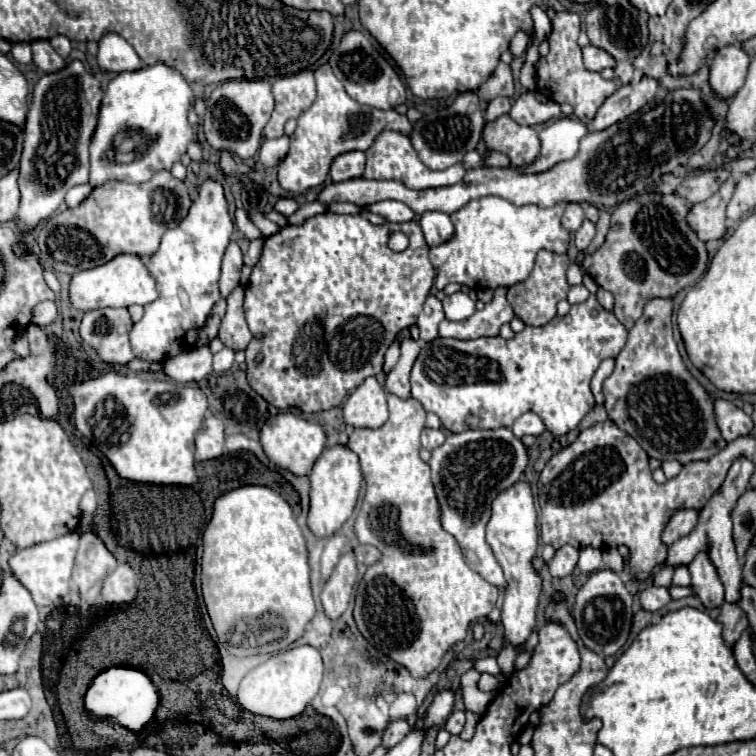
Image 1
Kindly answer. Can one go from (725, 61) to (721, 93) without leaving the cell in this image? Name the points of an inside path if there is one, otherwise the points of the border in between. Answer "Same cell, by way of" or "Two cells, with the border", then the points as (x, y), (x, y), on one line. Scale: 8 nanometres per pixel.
Same cell, by way of (730, 76)

